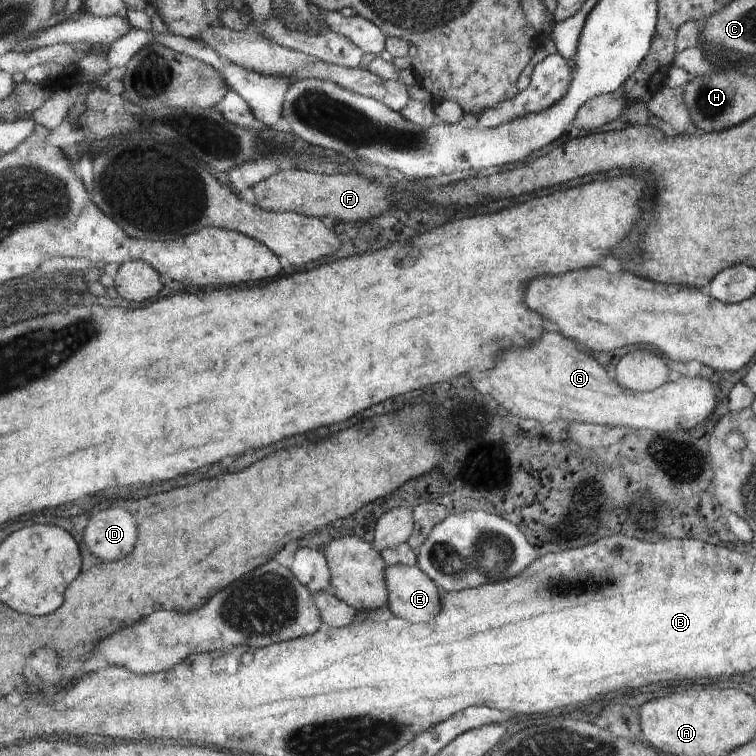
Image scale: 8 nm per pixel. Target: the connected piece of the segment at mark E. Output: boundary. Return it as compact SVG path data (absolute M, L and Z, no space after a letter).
M388 566L389 608L412 623L430 623L444 609L442 590L419 566Z

